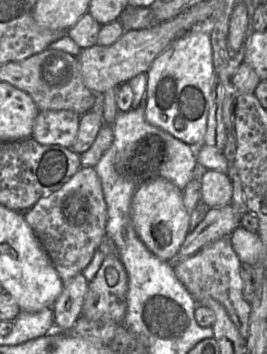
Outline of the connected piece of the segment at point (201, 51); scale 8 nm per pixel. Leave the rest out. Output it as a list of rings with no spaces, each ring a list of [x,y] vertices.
[[[192,29],[175,39],[147,71],[146,121],[190,146],[202,145],[207,131],[214,75],[213,50],[207,30]]]

